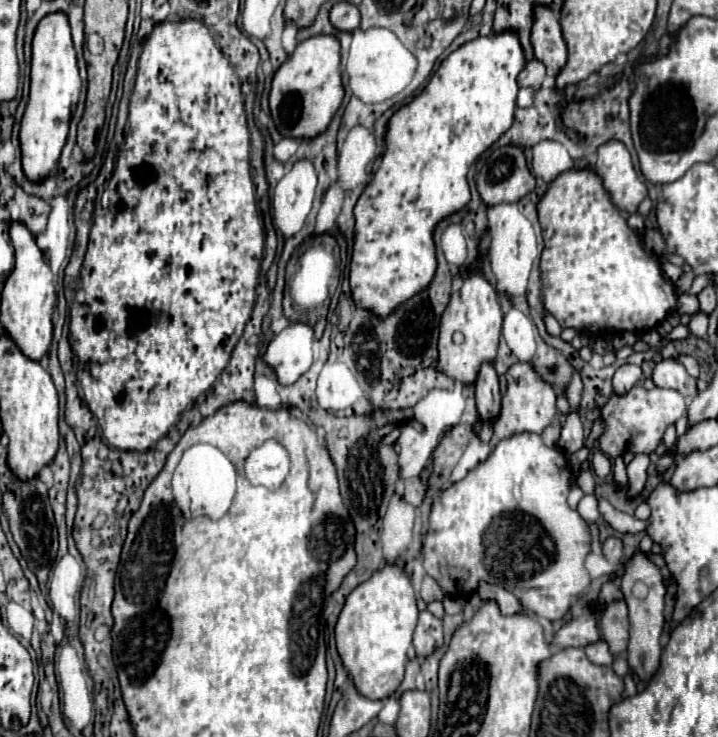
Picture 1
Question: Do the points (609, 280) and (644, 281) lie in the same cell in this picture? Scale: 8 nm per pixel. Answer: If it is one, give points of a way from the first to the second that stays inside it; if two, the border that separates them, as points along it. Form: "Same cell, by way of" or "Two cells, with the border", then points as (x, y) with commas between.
Same cell, by way of (627, 277)

